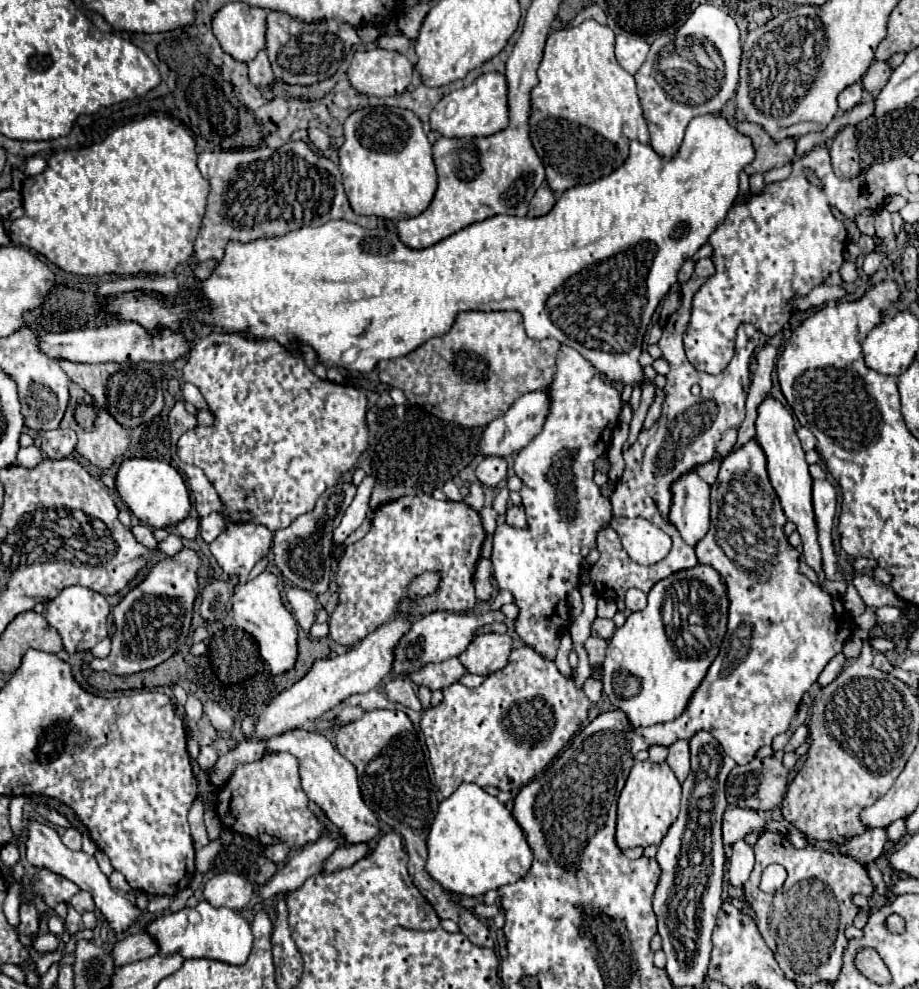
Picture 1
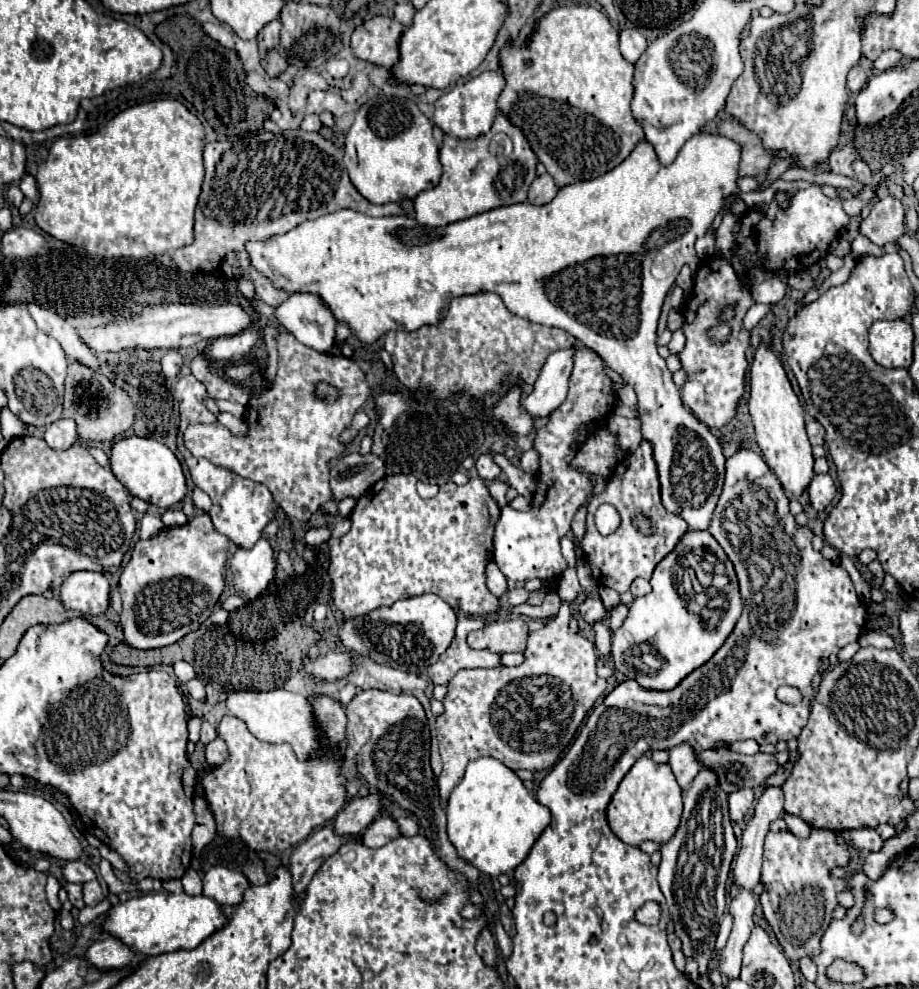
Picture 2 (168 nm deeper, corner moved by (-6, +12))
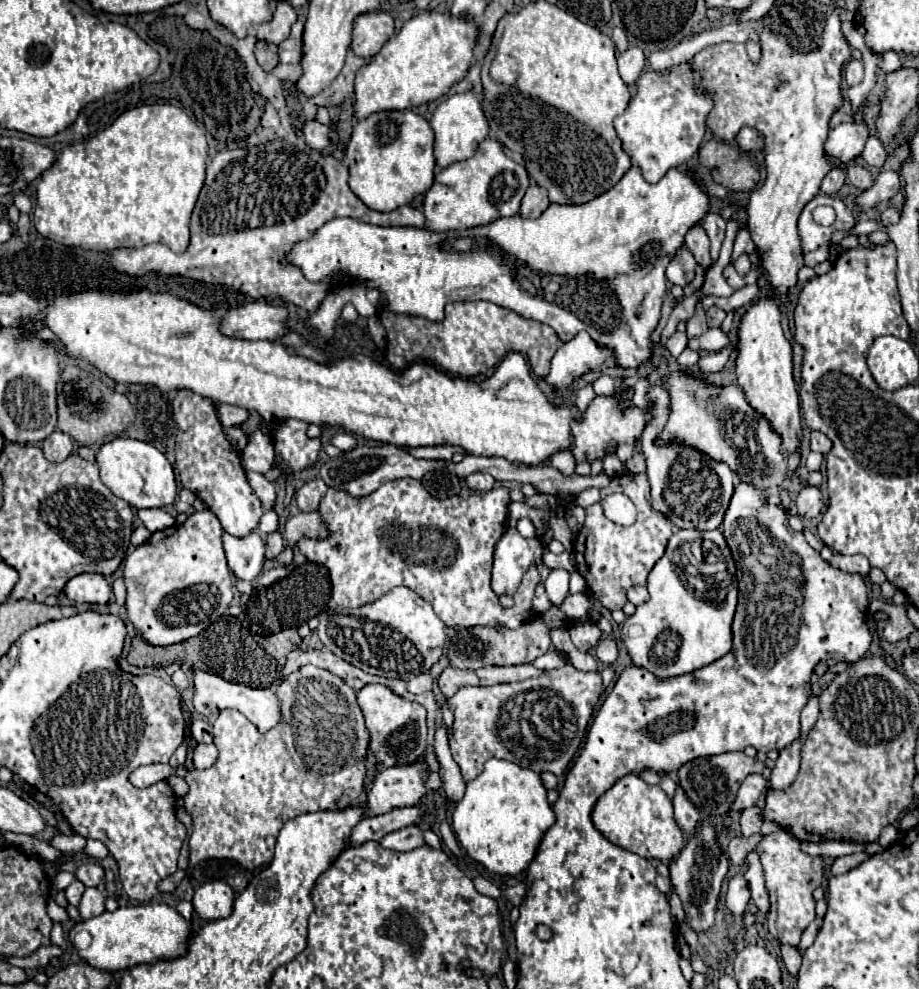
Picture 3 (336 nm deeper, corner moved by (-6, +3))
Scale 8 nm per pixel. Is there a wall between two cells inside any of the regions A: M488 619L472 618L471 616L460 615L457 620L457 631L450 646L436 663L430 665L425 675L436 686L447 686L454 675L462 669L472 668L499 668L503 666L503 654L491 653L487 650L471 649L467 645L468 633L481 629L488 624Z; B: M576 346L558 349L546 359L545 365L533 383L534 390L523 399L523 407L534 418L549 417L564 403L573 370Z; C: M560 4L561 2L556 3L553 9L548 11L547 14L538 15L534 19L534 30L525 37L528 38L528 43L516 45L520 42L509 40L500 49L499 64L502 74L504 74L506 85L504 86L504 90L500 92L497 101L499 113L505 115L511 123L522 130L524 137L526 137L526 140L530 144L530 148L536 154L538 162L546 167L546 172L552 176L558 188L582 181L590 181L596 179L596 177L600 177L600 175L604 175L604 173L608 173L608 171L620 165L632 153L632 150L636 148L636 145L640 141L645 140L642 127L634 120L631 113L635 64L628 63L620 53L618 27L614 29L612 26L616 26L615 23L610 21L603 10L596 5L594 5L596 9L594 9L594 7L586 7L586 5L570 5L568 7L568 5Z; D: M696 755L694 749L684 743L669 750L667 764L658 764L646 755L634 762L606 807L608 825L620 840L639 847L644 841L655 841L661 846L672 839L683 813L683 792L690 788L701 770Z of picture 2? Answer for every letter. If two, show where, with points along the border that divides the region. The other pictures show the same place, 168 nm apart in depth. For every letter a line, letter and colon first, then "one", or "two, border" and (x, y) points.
A: one
B: one
C: one
D: two, border (666, 764), (670, 767), (671, 773), (682, 792)

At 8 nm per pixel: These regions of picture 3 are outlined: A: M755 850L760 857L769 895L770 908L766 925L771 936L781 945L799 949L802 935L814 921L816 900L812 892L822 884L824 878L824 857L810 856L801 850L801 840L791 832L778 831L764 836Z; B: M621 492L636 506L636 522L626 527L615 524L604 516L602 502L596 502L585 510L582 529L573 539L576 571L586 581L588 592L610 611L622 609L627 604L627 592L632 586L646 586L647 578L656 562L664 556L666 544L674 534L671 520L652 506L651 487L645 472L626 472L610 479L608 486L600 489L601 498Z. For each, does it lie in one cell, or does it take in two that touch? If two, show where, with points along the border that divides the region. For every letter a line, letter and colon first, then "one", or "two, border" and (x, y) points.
A: one
B: one

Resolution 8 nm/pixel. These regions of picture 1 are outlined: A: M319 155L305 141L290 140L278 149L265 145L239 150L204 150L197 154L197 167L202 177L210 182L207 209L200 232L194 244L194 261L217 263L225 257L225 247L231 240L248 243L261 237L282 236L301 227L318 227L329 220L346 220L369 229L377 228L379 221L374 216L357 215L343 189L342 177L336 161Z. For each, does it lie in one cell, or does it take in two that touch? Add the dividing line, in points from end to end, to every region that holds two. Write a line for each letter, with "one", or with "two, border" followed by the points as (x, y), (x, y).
A: one

